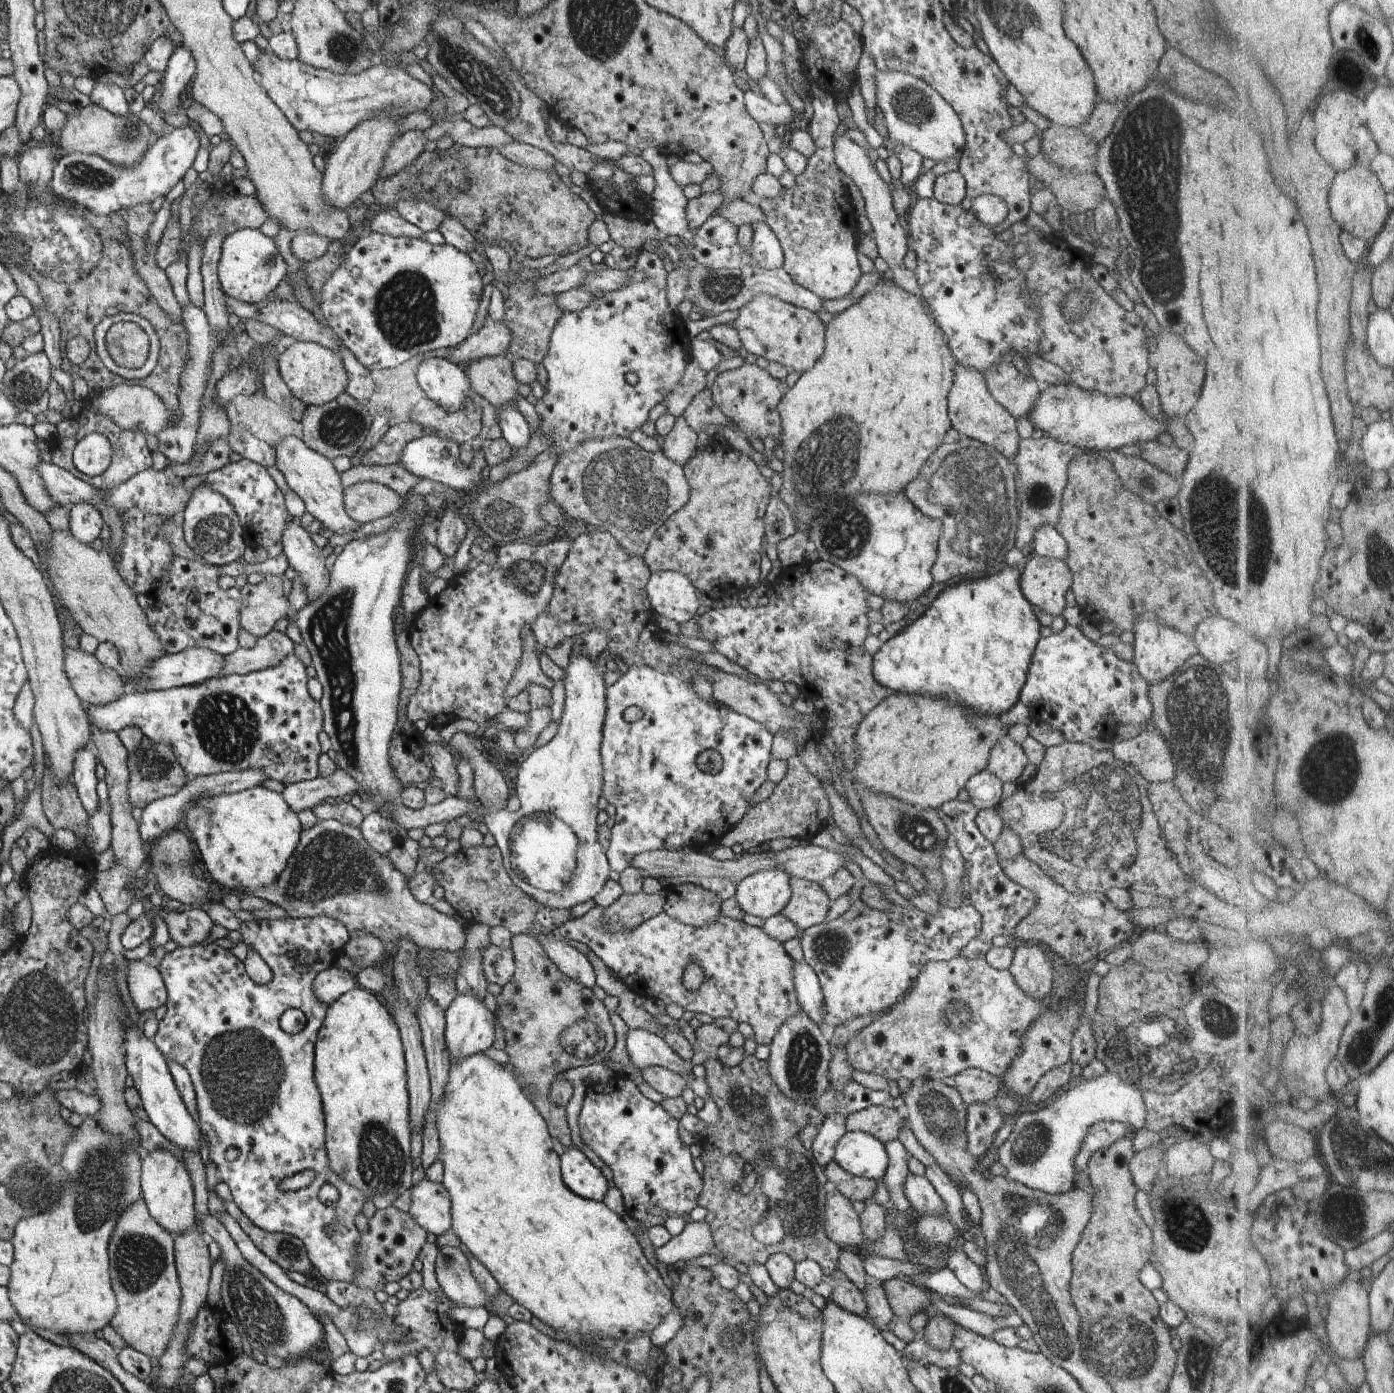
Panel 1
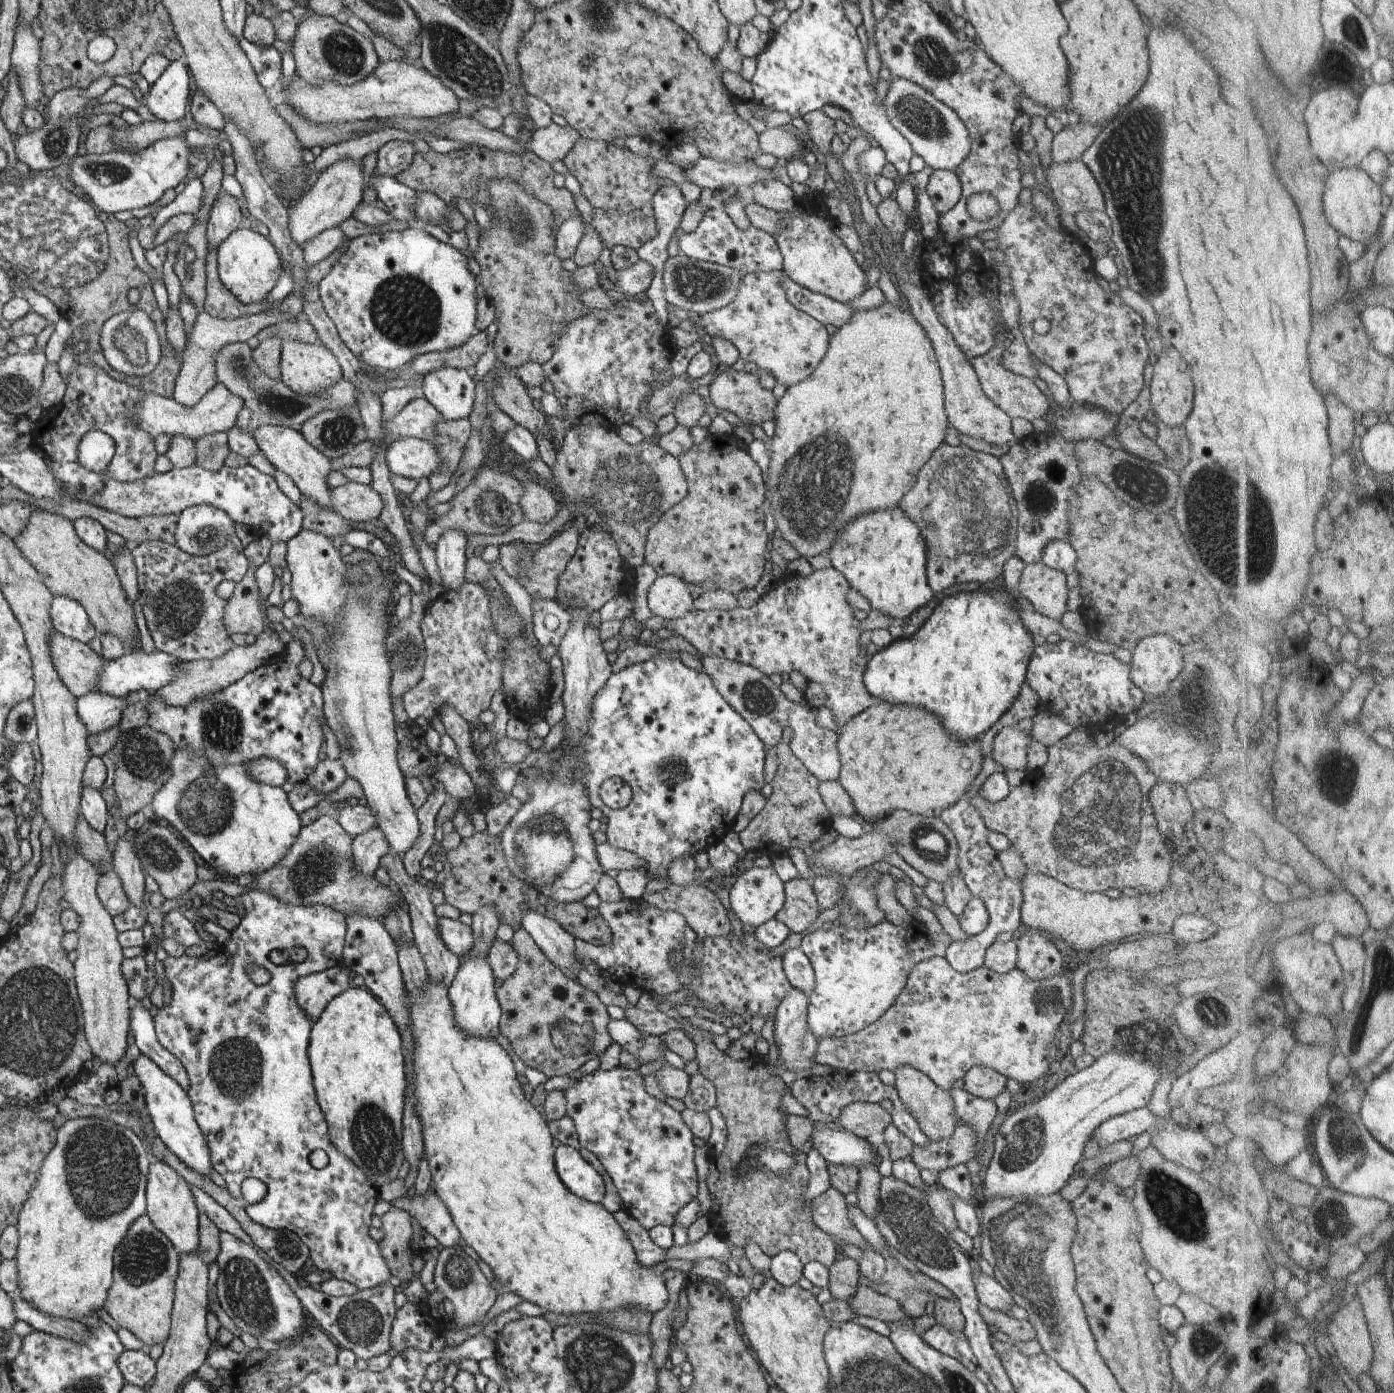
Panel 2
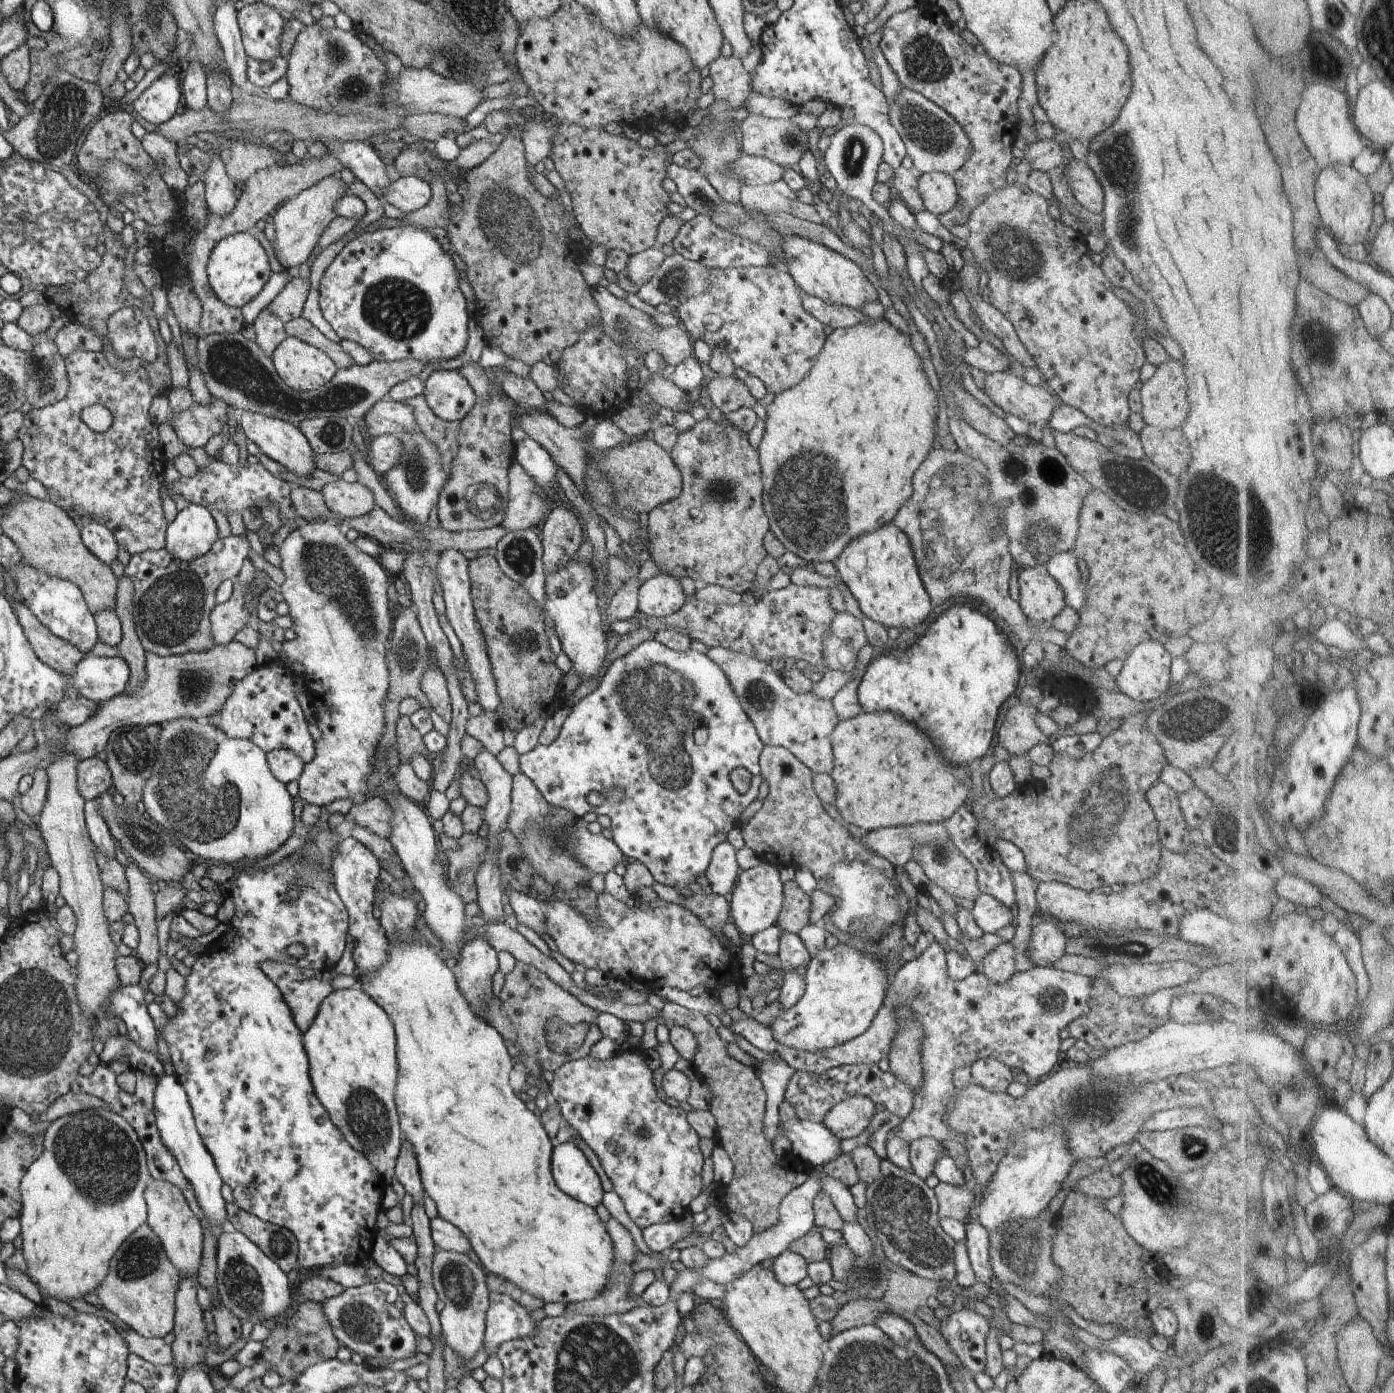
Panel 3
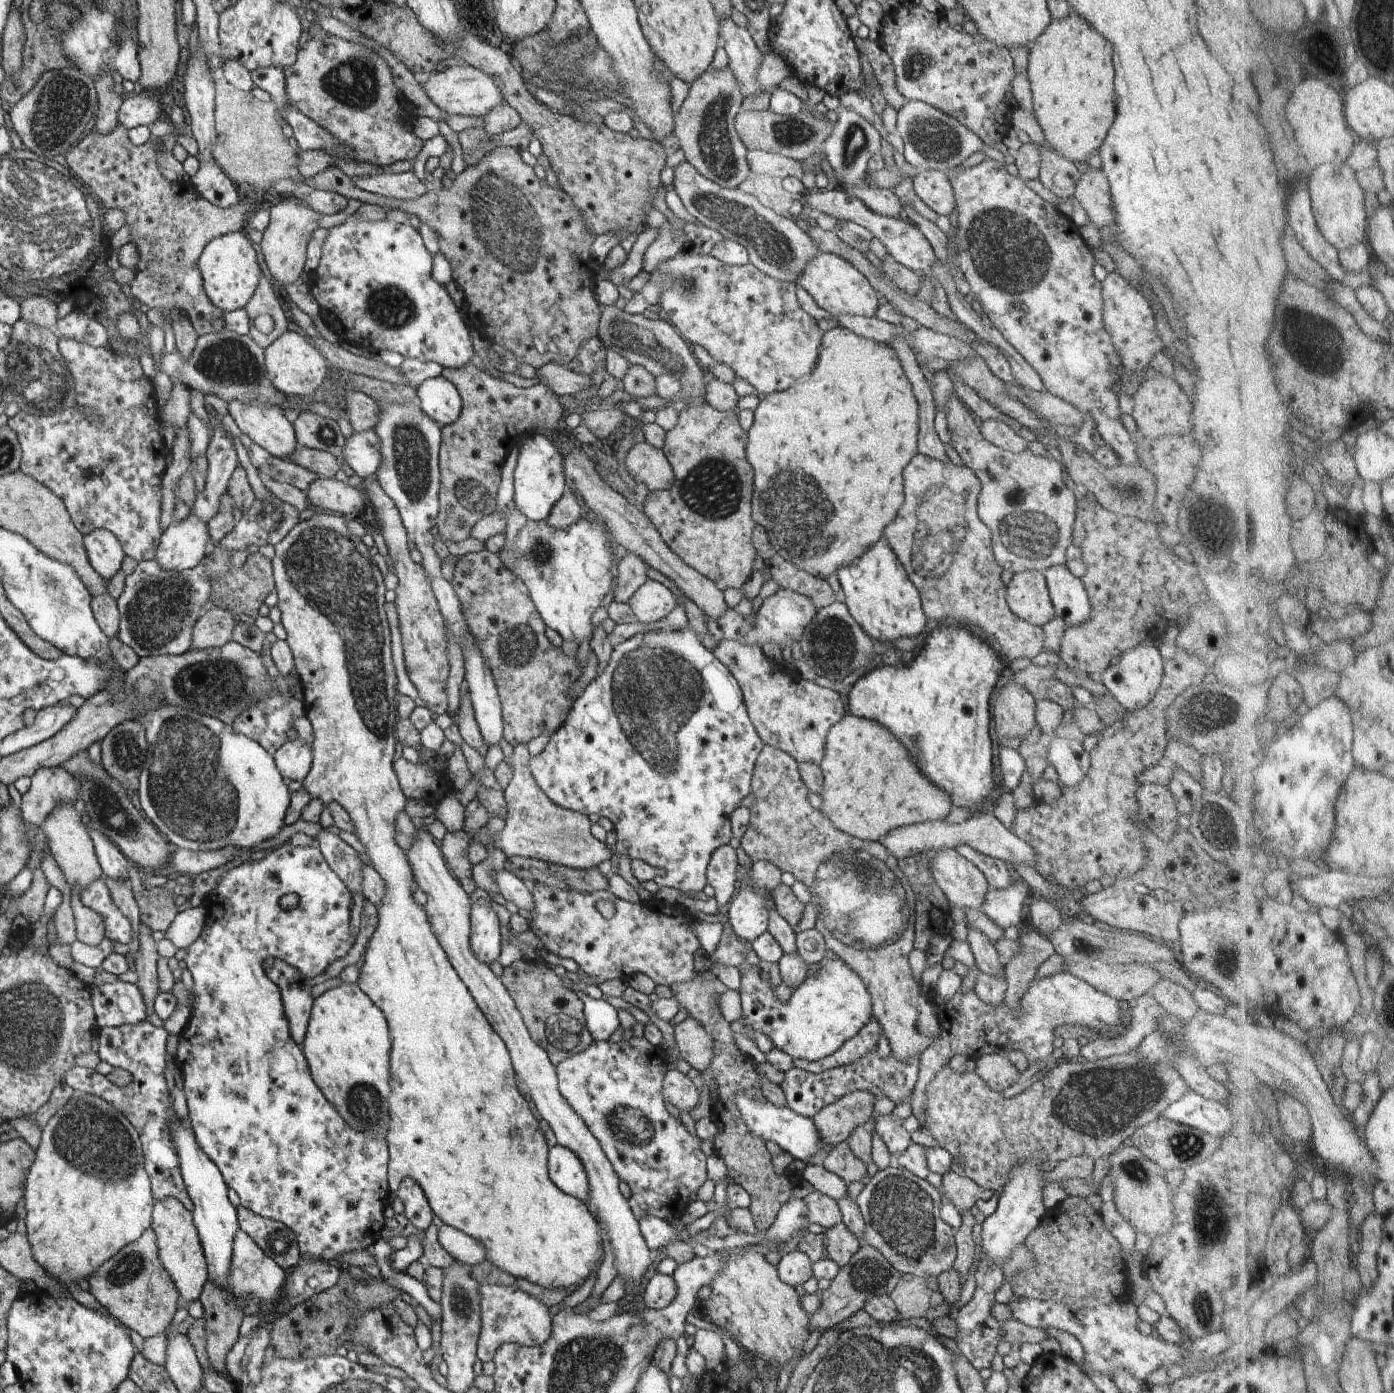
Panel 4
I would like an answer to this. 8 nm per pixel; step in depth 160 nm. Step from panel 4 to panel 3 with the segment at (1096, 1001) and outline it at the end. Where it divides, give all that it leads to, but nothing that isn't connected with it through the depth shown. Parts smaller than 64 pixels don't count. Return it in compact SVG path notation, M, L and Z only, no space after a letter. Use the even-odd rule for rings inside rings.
M931 939L931 944L918 956L897 969L896 974L887 989L884 1003L874 1018L871 1026L857 1038L848 1040L840 1046L816 1050L816 1052L798 1052L794 1048L777 1044L776 1051L788 1066L796 1071L824 1074L832 1068L843 1065L876 1064L882 1058L889 1057L890 1044L900 1030L898 1022L898 1006L908 1004L912 1008L912 1018L920 1022L924 1028L924 1038L920 1044L922 1089L923 1093L913 1098L913 1110L906 1116L898 1128L898 1136L909 1144L920 1138L936 1138L936 1141L964 1142L964 1135L957 1133L946 1124L947 1114L943 1112L948 1103L948 1096L955 1090L952 1074L956 1068L970 1068L974 1062L984 1058L996 1058L1004 1062L1010 1069L1020 1068L1030 1080L1037 1080L1048 1074L1056 1062L1059 1062L1060 1032L1070 1026L1074 1019L1089 1011L1091 999L1091 980L1080 973L1071 973L1054 967L1038 967L1037 965L1026 972L1014 974L1006 984L992 984L984 974L975 972L965 980L952 980L947 972L945 948Z

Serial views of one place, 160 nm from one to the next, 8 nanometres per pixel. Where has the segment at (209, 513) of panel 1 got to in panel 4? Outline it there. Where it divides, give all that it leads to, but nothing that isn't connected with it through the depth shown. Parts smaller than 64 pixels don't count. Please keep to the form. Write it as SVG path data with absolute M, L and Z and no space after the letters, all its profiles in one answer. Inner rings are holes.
M191 512L184 520L167 526L156 555L163 569L183 571L201 563L210 542L207 522Z

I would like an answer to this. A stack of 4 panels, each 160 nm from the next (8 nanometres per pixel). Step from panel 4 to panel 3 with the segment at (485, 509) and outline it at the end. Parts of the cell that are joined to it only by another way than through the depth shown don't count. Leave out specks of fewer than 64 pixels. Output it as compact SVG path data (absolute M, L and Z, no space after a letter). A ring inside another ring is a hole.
M468 362L458 372L468 380L476 394L476 404L461 421L458 454L450 464L449 477L437 504L442 530L454 533L490 529L502 523L512 493L509 469L514 462L515 450L511 432L520 408L488 379L486 370L479 363Z

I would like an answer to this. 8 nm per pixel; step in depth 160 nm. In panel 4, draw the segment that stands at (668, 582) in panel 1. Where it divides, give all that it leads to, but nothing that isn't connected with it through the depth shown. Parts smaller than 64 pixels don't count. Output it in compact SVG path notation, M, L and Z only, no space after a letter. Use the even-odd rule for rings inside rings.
M652 579L646 580L628 602L638 621L646 624L664 619L677 603L670 589Z

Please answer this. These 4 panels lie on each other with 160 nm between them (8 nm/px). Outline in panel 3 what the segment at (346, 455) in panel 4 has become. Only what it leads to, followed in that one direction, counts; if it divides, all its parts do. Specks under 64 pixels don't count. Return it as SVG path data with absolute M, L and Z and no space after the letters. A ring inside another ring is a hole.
M392 434L372 437L367 442L369 443L367 463L382 478L400 461L402 442Z

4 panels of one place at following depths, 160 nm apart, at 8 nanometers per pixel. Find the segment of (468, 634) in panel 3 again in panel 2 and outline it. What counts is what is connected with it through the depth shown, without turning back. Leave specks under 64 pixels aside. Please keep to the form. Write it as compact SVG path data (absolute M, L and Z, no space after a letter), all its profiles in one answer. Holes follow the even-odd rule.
M448 530L434 547L442 586L448 592L458 590L466 582L466 546L466 534L460 530Z

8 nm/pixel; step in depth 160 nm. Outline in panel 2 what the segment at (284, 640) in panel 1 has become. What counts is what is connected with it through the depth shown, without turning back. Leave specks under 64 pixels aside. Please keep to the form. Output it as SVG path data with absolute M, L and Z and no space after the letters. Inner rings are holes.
M262 635L254 644L249 646L232 645L224 656L216 659L199 659L194 661L180 661L180 674L167 686L162 686L153 695L162 698L166 706L188 706L190 702L196 702L198 698L206 698L208 694L216 694L231 686L234 682L240 681L246 674L252 673L256 668L269 662L284 650L281 640L275 635L267 637Z

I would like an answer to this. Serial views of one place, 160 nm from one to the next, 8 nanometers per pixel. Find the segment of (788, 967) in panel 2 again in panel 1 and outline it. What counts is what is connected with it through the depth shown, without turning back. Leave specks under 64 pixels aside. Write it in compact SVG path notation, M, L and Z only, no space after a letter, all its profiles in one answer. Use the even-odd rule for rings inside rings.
M804 960L793 968L797 999L804 1011L818 1026L825 1022L824 997L814 969Z

